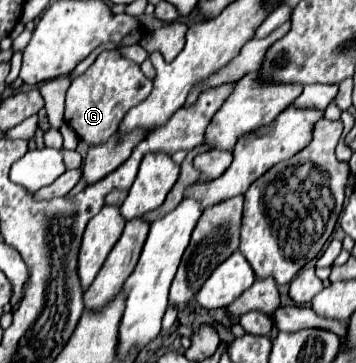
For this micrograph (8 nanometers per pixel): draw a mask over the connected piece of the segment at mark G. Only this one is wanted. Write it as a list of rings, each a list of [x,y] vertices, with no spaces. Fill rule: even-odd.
[[[103,50],[97,60],[87,68],[85,74],[75,78],[67,90],[65,122],[77,132],[77,136],[95,146],[105,144],[117,130],[123,114],[141,104],[153,88],[153,82],[139,70],[139,64],[119,56],[117,52]]]

